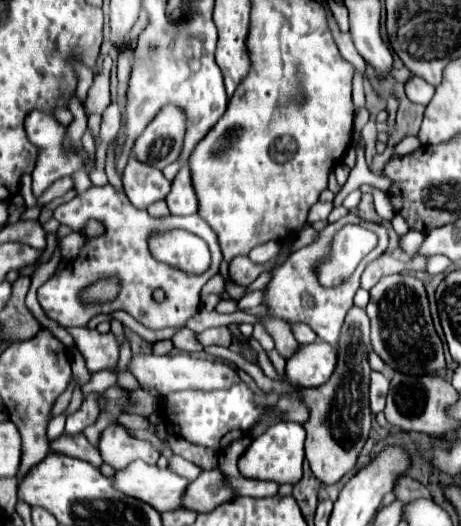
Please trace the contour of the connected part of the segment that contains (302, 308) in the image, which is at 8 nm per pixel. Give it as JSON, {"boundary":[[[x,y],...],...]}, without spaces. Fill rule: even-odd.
{"boundary":[[[348,213],[346,217],[342,217],[342,219],[336,221],[336,223],[330,223],[324,231],[320,231],[318,239],[316,239],[312,245],[298,249],[296,253],[290,255],[290,259],[288,259],[282,267],[274,269],[274,275],[272,275],[270,283],[266,285],[266,289],[268,289],[268,293],[266,293],[266,305],[268,305],[268,309],[270,309],[268,315],[280,317],[280,319],[284,319],[286,323],[306,323],[306,325],[310,325],[310,327],[314,329],[314,333],[316,333],[322,341],[326,341],[326,343],[330,343],[332,347],[336,347],[336,341],[338,341],[338,335],[340,335],[340,325],[344,323],[344,317],[346,317],[348,309],[352,307],[352,297],[354,297],[354,293],[356,293],[358,287],[360,287],[360,275],[362,275],[364,267],[366,267],[370,261],[374,261],[376,257],[380,257],[380,255],[386,251],[386,247],[388,247],[388,231],[386,231],[384,225],[364,221],[364,219],[356,217],[354,213]],[[348,223],[358,223],[358,225],[362,225],[362,227],[374,231],[374,233],[378,235],[378,245],[370,251],[370,259],[362,259],[362,261],[360,261],[360,265],[356,267],[356,271],[352,273],[352,277],[344,279],[344,281],[342,281],[340,285],[336,285],[336,287],[324,287],[324,285],[320,285],[320,281],[318,281],[316,269],[318,269],[320,263],[324,263],[324,261],[330,257],[330,247],[332,247],[332,237],[334,237],[334,233],[336,233],[338,229],[342,229],[344,225],[348,225]]]}

